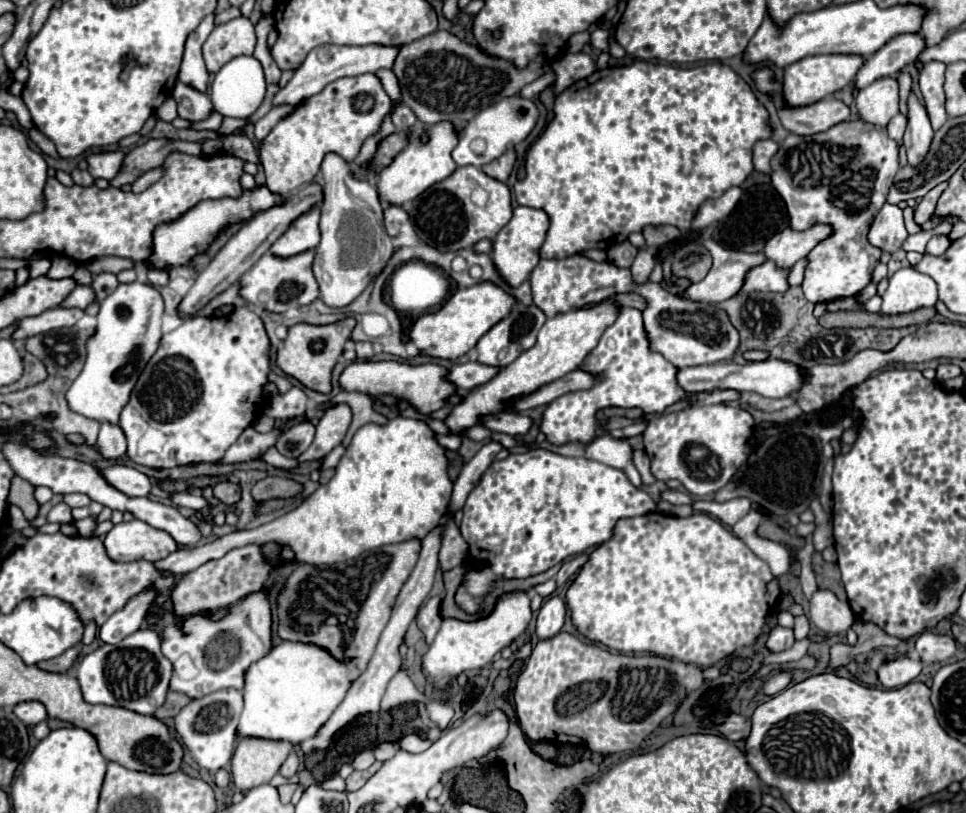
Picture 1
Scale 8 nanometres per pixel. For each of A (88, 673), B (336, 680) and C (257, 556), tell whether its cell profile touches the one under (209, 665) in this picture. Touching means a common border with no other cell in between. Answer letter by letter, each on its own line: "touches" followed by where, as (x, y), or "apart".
A: touches (167, 658)
B: touches (252, 664)
C: touches (246, 596)

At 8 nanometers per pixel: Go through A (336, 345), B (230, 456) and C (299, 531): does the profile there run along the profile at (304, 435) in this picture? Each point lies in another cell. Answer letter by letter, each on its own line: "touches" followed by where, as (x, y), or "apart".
A: apart
B: touches (277, 437)
C: apart

